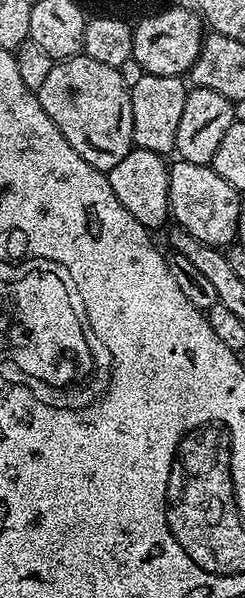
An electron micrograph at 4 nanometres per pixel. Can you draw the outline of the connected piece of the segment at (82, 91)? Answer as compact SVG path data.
M83 54L72 56L53 63L38 95L42 110L50 114L54 126L62 130L66 142L70 142L70 146L74 146L74 150L90 162L90 166L101 170L113 168L132 151L132 94L126 82L122 82L118 68L94 62L94 58Z

